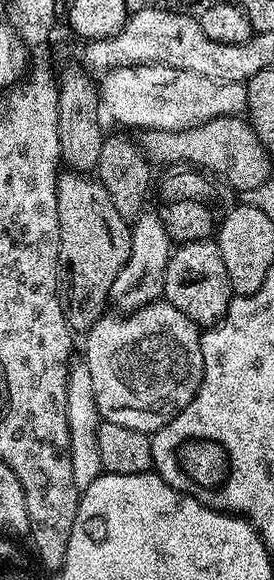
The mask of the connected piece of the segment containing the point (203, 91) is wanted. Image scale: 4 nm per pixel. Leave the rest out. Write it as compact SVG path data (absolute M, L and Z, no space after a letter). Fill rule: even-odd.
M162 64L149 66L119 66L107 71L99 79L98 93L103 109L116 122L124 126L140 126L145 130L185 130L200 126L215 118L234 118L243 115L248 109L248 87L243 82L215 82L194 72L182 72Z

